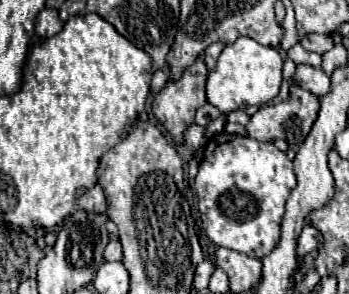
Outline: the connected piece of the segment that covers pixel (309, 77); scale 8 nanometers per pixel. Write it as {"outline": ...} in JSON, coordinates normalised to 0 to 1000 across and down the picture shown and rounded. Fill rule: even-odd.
{"outline":[[[857,221],[845,241],[845,282],[862,289],[868,303],[891,310],[908,330],[931,330],[948,310],[948,276],[943,262],[891,221]]]}

